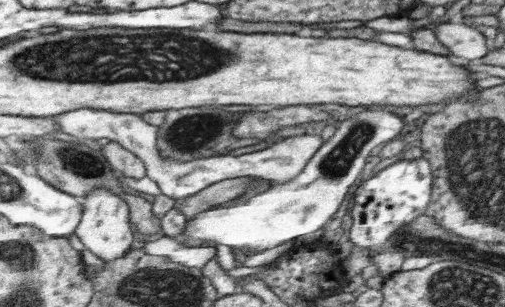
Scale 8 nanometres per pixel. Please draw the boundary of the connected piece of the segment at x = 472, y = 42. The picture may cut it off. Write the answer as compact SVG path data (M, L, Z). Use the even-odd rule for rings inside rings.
M441 22L432 31L437 41L444 45L451 56L461 57L470 62L479 62L488 49L488 41L480 28L471 28L465 24Z

